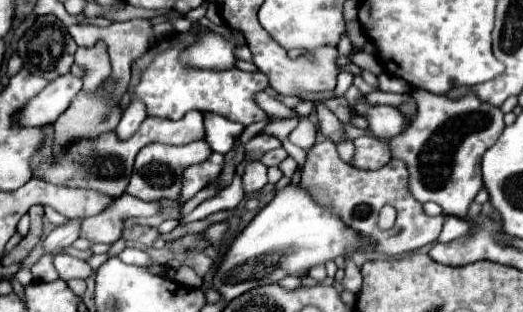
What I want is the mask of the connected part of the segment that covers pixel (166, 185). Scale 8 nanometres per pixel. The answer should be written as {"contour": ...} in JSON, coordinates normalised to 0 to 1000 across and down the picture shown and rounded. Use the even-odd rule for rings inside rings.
{"contour":[[[377,449],[377,455],[365,455],[365,462],[350,462],[350,468],[327,468],[327,462],[308,462],[308,455],[281,462],[277,474],[266,481],[266,494],[258,506],[254,564],[250,564],[243,622],[270,635],[270,641],[338,635],[346,622],[354,538],[392,519],[403,500],[403,487],[407,481],[400,474],[400,462],[392,449]]]}

